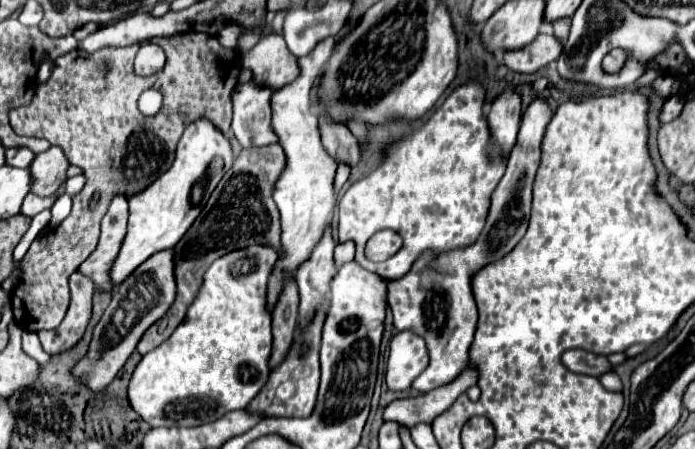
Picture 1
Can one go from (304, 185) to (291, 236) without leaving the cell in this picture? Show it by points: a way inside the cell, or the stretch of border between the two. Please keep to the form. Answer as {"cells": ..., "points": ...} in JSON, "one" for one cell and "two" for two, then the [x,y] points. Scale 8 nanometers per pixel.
{"cells":"one","points":[[306,210]]}

